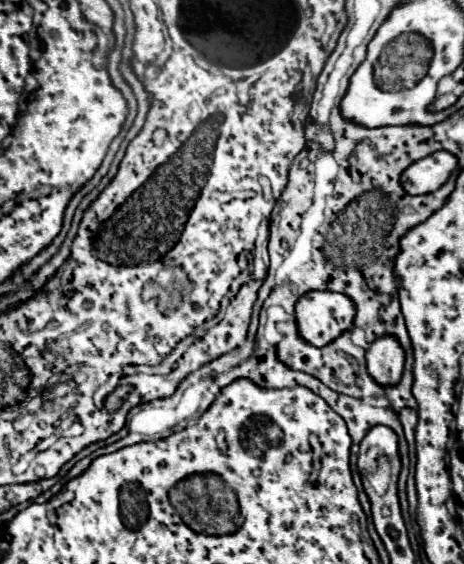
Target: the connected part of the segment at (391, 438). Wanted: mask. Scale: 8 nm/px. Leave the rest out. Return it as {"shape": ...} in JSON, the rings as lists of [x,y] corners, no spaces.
{"shape":[[[374,425],[370,433],[360,443],[358,453],[358,469],[360,471],[374,471],[378,455],[392,455],[392,461],[400,469],[400,453],[398,453],[398,435],[386,425]]]}

